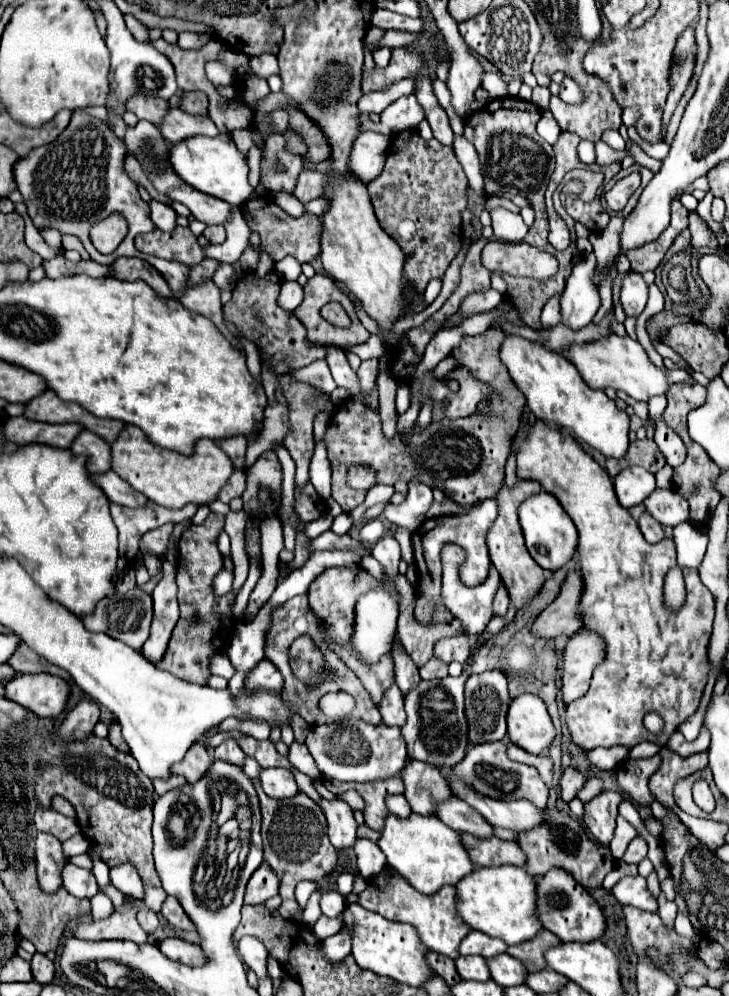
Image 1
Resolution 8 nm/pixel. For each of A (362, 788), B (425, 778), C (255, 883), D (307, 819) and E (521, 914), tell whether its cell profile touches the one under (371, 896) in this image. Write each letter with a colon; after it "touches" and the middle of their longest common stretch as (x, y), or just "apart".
A: apart
B: apart
C: apart
D: apart
E: touches (458, 911)

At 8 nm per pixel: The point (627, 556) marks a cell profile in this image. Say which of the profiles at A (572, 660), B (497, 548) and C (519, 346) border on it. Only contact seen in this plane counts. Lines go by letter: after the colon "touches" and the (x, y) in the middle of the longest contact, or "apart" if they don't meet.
A: touches (597, 666)
B: touches (532, 480)
C: touches (558, 426)

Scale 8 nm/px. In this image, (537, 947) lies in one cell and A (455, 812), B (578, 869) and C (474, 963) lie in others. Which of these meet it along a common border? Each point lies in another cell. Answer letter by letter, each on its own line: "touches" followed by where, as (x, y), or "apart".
A: apart
B: apart
C: apart

